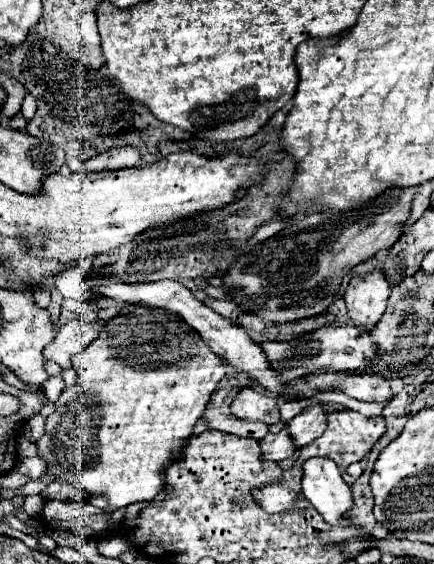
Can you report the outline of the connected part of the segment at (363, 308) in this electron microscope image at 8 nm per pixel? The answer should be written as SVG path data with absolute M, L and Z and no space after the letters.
M380 270L354 278L344 294L348 320L356 326L372 330L386 310L388 294L390 284L384 278L384 274L380 274Z

